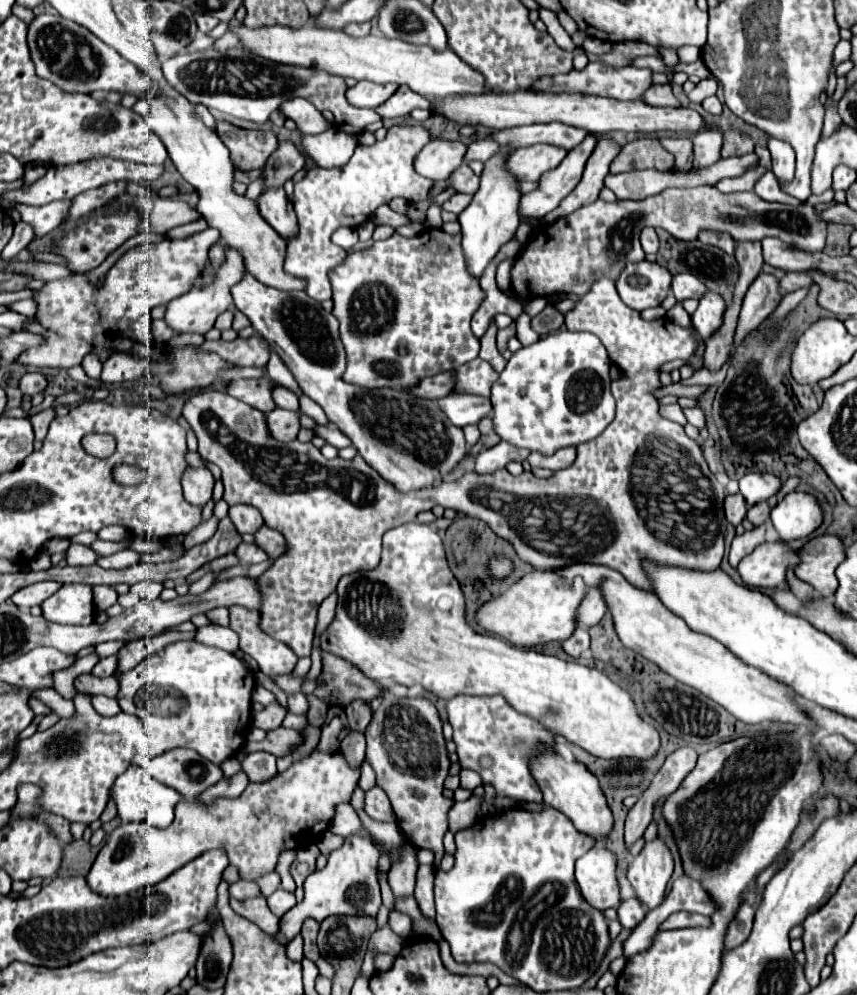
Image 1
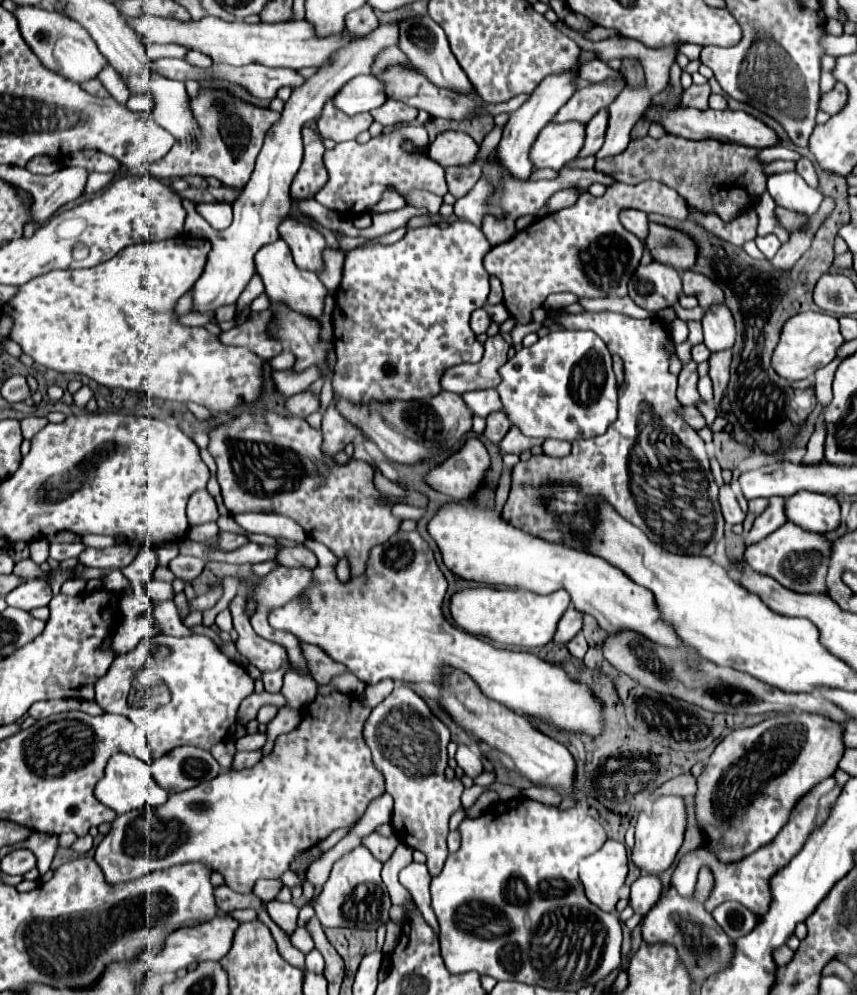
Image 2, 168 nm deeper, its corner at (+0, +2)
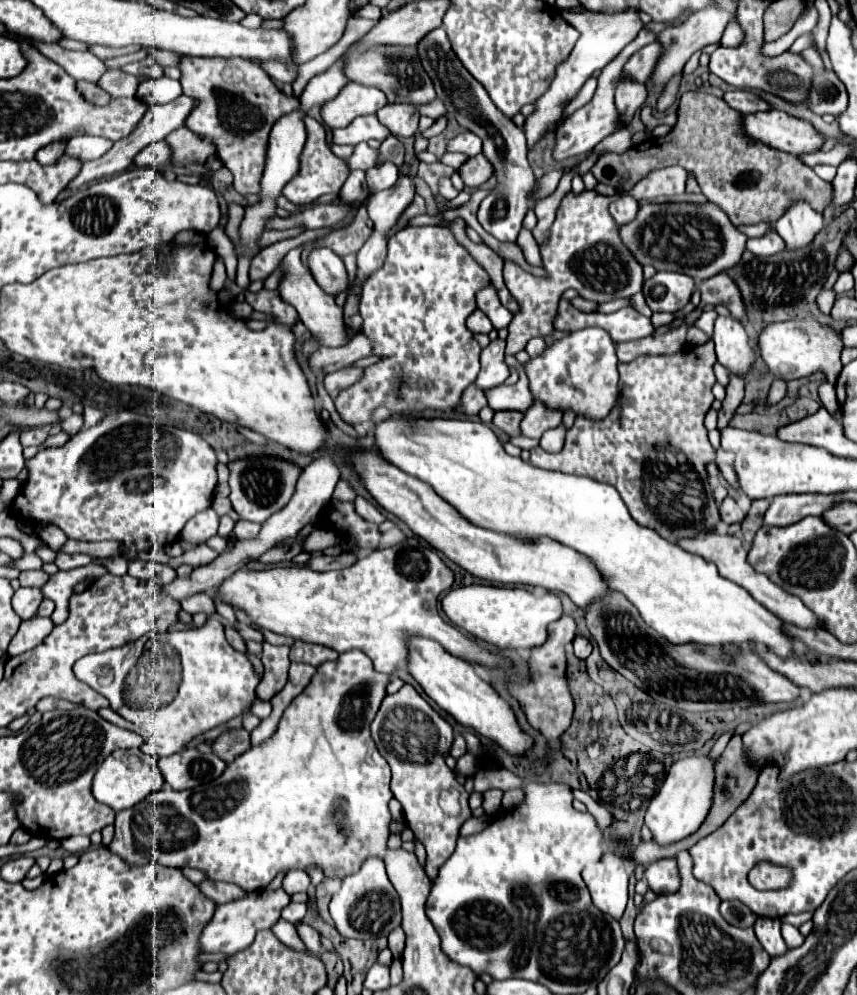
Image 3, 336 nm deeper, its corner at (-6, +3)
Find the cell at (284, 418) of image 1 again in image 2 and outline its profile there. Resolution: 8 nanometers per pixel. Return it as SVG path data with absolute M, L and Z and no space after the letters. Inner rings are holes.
M303 391L303 393L293 395L293 397L287 401L287 409L291 411L291 415L305 419L305 417L311 415L313 411L319 411L319 409L321 409L321 401L319 401L319 395L311 393L311 391Z

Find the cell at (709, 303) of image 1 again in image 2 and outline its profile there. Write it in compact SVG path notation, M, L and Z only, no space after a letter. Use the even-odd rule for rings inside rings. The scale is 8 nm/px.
M713 305L707 309L703 317L703 333L705 333L705 345L711 353L733 349L735 343L735 323L733 315L725 305Z

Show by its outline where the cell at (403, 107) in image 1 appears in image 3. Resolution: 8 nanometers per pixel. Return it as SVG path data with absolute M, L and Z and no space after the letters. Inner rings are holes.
M387 104L377 112L379 122L383 122L383 126L387 126L393 136L403 136L403 138L417 134L419 116L421 114L417 106L411 104Z

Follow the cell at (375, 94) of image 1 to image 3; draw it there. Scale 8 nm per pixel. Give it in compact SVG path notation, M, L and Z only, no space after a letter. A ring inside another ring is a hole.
M349 82L331 102L321 106L323 122L329 128L341 128L351 124L353 118L363 114L375 114L387 104L387 96L371 86Z

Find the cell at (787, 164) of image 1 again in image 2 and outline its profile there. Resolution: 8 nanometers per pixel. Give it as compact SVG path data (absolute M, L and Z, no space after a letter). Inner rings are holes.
M795 171L771 175L767 181L767 191L777 207L785 207L789 211L805 211L805 215L813 215L823 201L821 191L809 187Z

